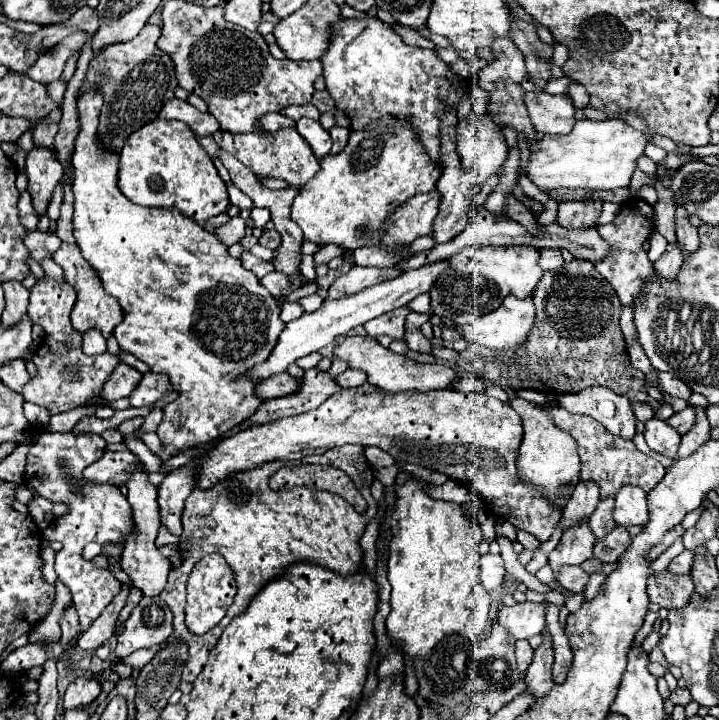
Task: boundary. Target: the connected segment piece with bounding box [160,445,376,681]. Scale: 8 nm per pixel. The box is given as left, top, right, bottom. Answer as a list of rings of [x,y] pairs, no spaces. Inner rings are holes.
[[[348,445],[348,447],[334,447],[332,451],[326,451],[318,455],[318,459],[308,459],[306,463],[332,463],[334,467],[350,473],[352,479],[366,479],[366,501],[368,509],[366,513],[358,513],[346,499],[332,491],[322,491],[322,497],[312,491],[310,501],[300,501],[294,495],[300,495],[298,491],[304,487],[296,487],[292,491],[272,491],[268,487],[270,477],[270,463],[264,463],[260,467],[254,467],[252,471],[240,471],[240,475],[232,475],[232,479],[224,479],[224,483],[216,483],[216,487],[208,487],[208,491],[200,491],[200,487],[194,487],[194,491],[186,499],[186,507],[182,513],[182,525],[184,531],[180,535],[180,555],[182,565],[178,569],[172,569],[169,573],[166,589],[160,593],[160,597],[168,603],[168,607],[174,613],[174,633],[172,637],[182,637],[190,647],[190,657],[182,671],[182,681],[194,681],[202,667],[206,665],[208,653],[218,643],[222,631],[230,623],[232,617],[236,617],[240,611],[248,607],[252,597],[276,575],[284,571],[286,565],[294,561],[312,561],[316,565],[324,565],[332,571],[338,571],[342,575],[356,573],[362,563],[362,549],[358,545],[368,521],[374,517],[376,509],[372,505],[376,503],[370,495],[370,483],[374,479],[374,469],[370,475],[370,463],[364,455],[364,447]],[[210,551],[216,551],[226,557],[228,565],[236,573],[238,593],[234,597],[234,603],[230,605],[226,617],[218,623],[218,627],[210,629],[204,635],[186,635],[186,623],[184,623],[184,605],[186,605],[186,579],[192,571],[194,563],[200,559],[200,555],[206,555]]]

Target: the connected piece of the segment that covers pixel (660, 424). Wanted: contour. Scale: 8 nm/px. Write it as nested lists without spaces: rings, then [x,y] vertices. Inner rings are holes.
[[[658,415],[648,419],[644,425],[646,425],[644,437],[646,437],[648,447],[656,453],[676,459],[676,451],[680,445],[680,433],[674,427],[670,427],[664,419],[660,419]]]

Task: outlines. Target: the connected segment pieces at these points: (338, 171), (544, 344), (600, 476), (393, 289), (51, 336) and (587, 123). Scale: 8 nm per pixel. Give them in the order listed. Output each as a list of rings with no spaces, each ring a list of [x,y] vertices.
[[[382,117],[370,127],[352,133],[348,145],[338,155],[326,155],[320,159],[320,171],[316,177],[302,187],[292,203],[292,219],[304,233],[304,239],[312,243],[336,243],[344,251],[354,251],[366,245],[380,245],[380,235],[386,231],[388,219],[396,213],[400,205],[404,205],[410,197],[418,193],[428,193],[436,189],[436,181],[442,169],[436,167],[422,145],[416,141],[416,135],[408,127],[408,123],[398,123],[396,119]]]
[[[574,259],[566,263],[560,271],[546,271],[536,291],[532,293],[532,299],[536,305],[536,319],[524,345],[520,345],[514,351],[490,351],[476,343],[470,343],[470,347],[460,353],[460,359],[456,361],[456,365],[502,389],[512,389],[512,391],[536,389],[540,393],[560,395],[560,393],[578,393],[584,387],[602,385],[612,389],[618,395],[628,395],[632,401],[640,401],[640,403],[644,401],[654,411],[660,409],[660,401],[652,399],[644,389],[644,377],[642,377],[644,373],[640,373],[638,369],[630,365],[626,343],[618,325],[620,313],[622,313],[618,295],[616,291],[612,291],[612,285],[596,271],[596,267],[590,261]]]
[[[546,403],[540,407],[540,411],[544,411],[548,417],[552,417],[552,421],[556,421],[556,427],[570,433],[576,439],[580,463],[582,463],[580,479],[596,483],[600,489],[600,499],[614,497],[620,491],[620,487],[624,487],[624,485],[636,485],[648,493],[664,477],[666,469],[656,459],[638,451],[630,439],[620,439],[620,435],[608,433],[606,427],[596,423],[596,419],[592,419],[590,415],[568,413],[558,403]]]
[[[438,261],[438,263],[430,263],[430,265],[424,265],[416,271],[406,271],[402,275],[398,275],[396,279],[390,279],[390,281],[384,281],[384,283],[378,283],[374,287],[368,287],[356,295],[350,295],[346,299],[336,299],[336,301],[324,301],[322,307],[314,313],[304,313],[300,319],[294,319],[286,325],[286,329],[280,333],[278,337],[278,343],[272,351],[272,355],[264,361],[264,363],[258,363],[252,371],[244,373],[246,379],[252,379],[252,381],[264,381],[276,373],[284,373],[298,357],[304,357],[308,353],[314,353],[318,349],[322,349],[324,345],[330,345],[336,337],[340,335],[346,335],[348,331],[352,331],[354,327],[358,325],[364,325],[366,321],[374,319],[374,317],[380,317],[396,307],[402,307],[406,303],[410,303],[416,295],[420,293],[426,293],[432,289],[432,283],[436,283],[436,279],[448,269],[448,261]]]
[[[44,277],[30,291],[28,317],[32,319],[32,323],[40,325],[46,331],[46,339],[32,357],[32,361],[38,367],[38,375],[30,379],[30,383],[24,387],[24,399],[48,409],[50,415],[66,413],[92,399],[98,399],[104,383],[108,381],[108,375],[112,375],[114,367],[120,363],[118,357],[110,355],[108,351],[96,357],[84,355],[82,335],[74,331],[70,325],[70,311],[74,307],[74,301],[76,293],[64,279],[54,281]]]
[[[578,119],[568,135],[540,137],[536,147],[532,147],[526,173],[542,191],[560,187],[612,191],[630,185],[636,161],[644,155],[646,143],[646,137],[632,129],[624,119]]]

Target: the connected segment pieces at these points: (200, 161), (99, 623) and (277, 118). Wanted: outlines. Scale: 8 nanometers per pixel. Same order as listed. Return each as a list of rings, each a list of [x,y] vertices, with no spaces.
[[[154,119],[152,123],[146,123],[138,131],[134,131],[120,153],[120,173],[118,173],[118,187],[120,191],[136,205],[146,207],[174,207],[186,217],[194,219],[196,223],[204,225],[210,217],[216,217],[224,213],[230,205],[226,183],[218,175],[218,169],[212,163],[212,157],[202,149],[198,143],[198,137],[192,129],[186,127],[186,123],[180,121],[164,121]]]
[[[128,585],[122,587],[122,591],[100,613],[100,617],[92,623],[92,627],[88,627],[88,631],[84,631],[80,635],[80,639],[78,639],[78,647],[80,649],[94,651],[94,649],[104,645],[114,635],[114,629],[116,629],[116,623],[118,623],[118,615],[122,611],[122,607],[126,605],[126,597],[128,597]]]
[[[268,113],[268,115],[264,115],[264,119],[260,119],[260,125],[262,125],[266,131],[276,133],[278,129],[294,127],[296,121],[294,121],[294,119],[288,119],[286,115],[280,115],[280,113]]]

